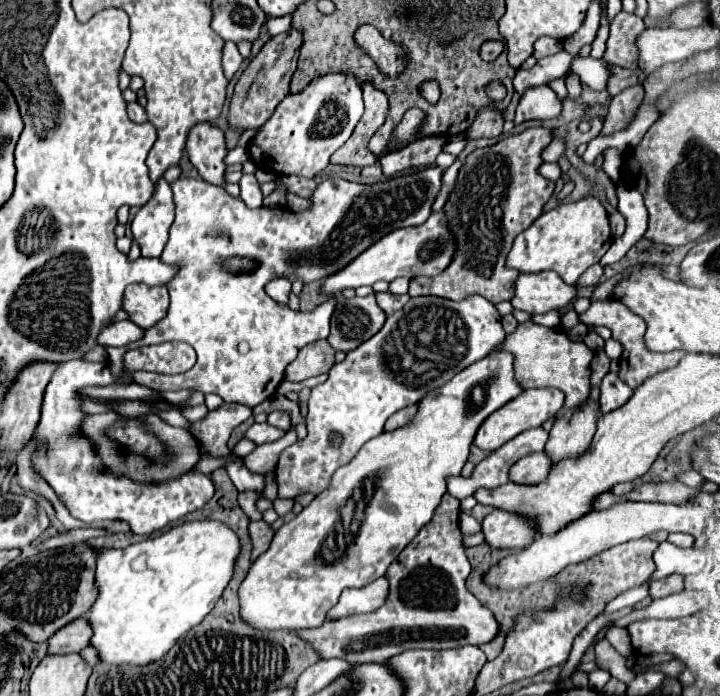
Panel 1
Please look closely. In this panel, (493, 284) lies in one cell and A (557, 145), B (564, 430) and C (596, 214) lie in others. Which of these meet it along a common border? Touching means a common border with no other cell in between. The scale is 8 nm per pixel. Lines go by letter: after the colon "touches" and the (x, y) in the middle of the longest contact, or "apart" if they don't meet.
A: touches (544, 150)
B: apart
C: touches (512, 244)

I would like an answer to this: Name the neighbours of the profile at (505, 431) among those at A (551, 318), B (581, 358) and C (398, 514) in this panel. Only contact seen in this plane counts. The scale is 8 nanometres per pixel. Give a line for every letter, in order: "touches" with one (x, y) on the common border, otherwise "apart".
A: apart
B: touches (549, 387)
C: touches (492, 414)

